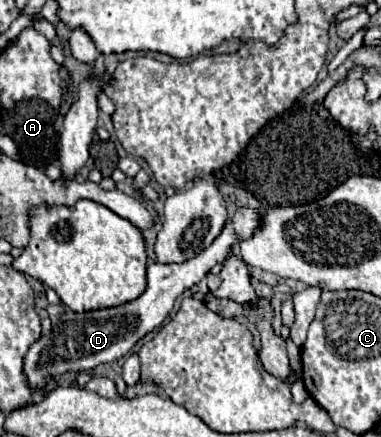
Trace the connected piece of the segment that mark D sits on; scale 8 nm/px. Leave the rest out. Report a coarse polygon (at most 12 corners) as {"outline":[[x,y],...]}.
{"outline":[[242,208],[196,258],[150,264],[142,296],[64,310],[24,356],[36,392],[126,356],[260,226]]}

